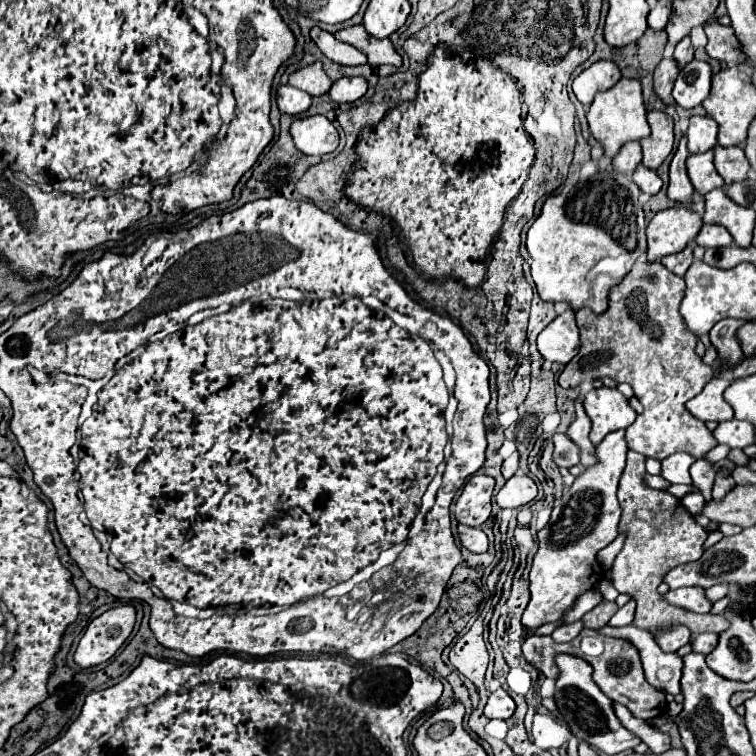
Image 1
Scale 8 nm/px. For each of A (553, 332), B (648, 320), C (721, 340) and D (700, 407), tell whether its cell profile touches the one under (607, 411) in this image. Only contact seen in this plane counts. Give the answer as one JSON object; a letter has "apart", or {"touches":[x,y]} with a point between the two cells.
{"A":"apart","B":{"touches":[632,423]},"C":"apart","D":"apart"}

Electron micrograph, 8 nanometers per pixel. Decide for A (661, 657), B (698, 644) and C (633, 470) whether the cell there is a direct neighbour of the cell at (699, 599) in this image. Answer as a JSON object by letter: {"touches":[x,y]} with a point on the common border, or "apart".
{"A":"apart","B":"apart","C":{"touches":[682,608]}}

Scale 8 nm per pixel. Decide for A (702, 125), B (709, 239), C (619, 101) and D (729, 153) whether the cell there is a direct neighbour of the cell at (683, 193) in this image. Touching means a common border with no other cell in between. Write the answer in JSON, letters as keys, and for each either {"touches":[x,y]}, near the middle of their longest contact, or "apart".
{"A":{"touches":[686,144]},"B":"apart","C":"apart","D":"apart"}

